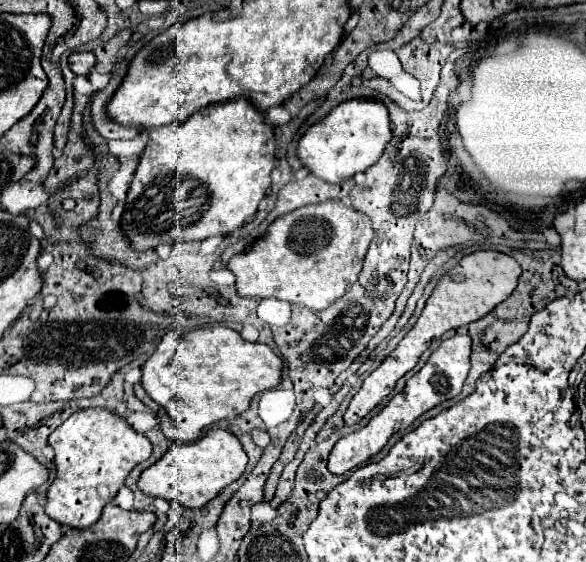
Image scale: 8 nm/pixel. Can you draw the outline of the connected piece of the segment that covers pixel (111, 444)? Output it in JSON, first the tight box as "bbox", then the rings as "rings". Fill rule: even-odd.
{"bbox":[44,408,152,530],"rings":[[[100,408],[74,412],[50,434],[48,444],[54,450],[56,478],[48,488],[44,510],[58,524],[78,530],[90,528],[100,518],[102,508],[124,486],[128,472],[152,454],[152,444],[144,434],[138,434],[116,412]]]}

